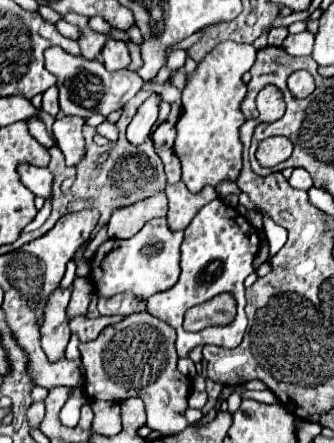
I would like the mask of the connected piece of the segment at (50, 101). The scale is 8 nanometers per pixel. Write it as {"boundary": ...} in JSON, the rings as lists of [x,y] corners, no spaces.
{"boundary":[[[49,87],[45,93],[43,93],[43,103],[41,103],[41,109],[45,113],[49,113],[51,117],[55,117],[59,113],[59,103],[57,103],[57,87]]]}

